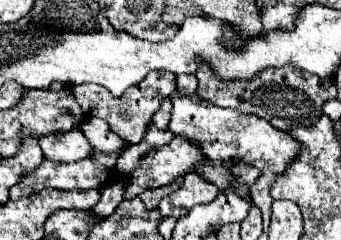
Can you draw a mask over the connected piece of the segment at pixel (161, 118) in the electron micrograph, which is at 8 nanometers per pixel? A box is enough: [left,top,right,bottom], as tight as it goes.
[153,99,171,129]

